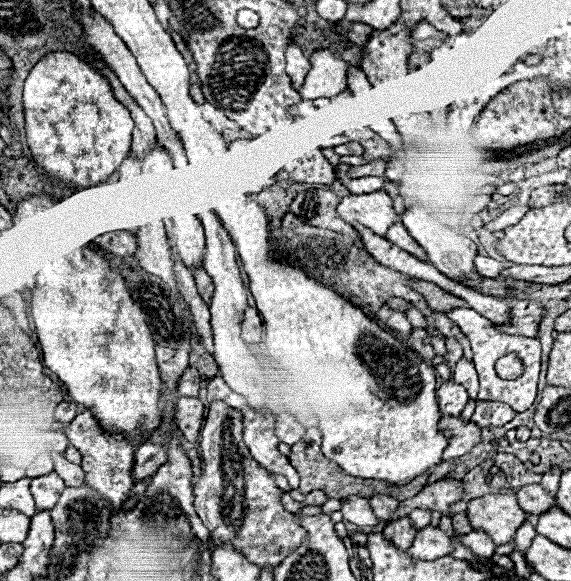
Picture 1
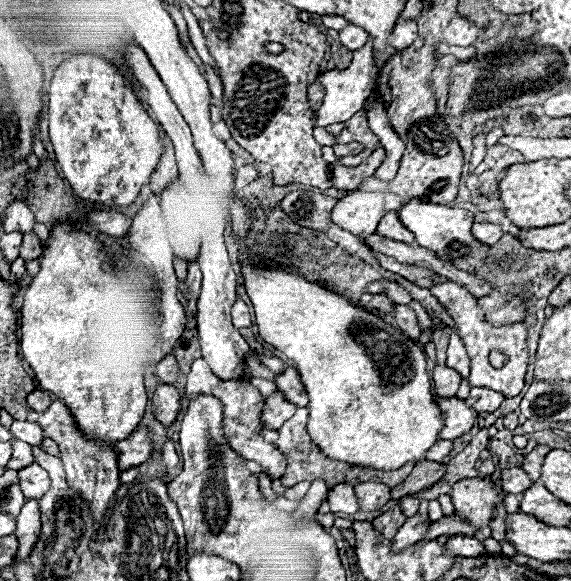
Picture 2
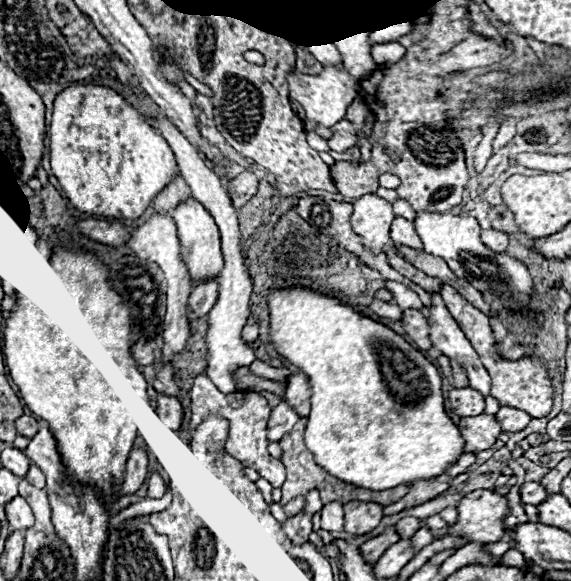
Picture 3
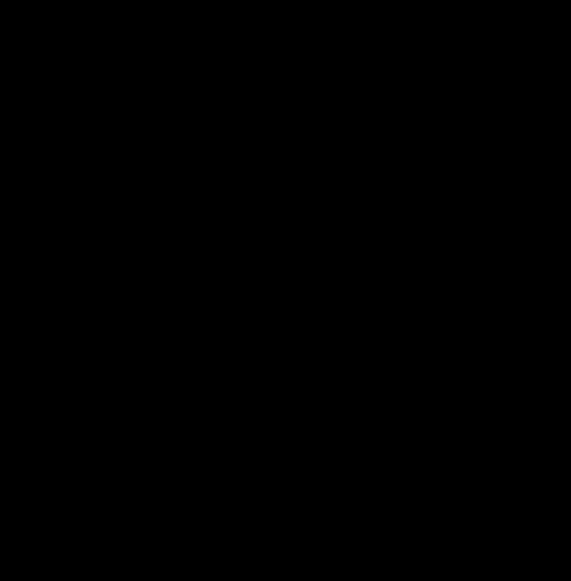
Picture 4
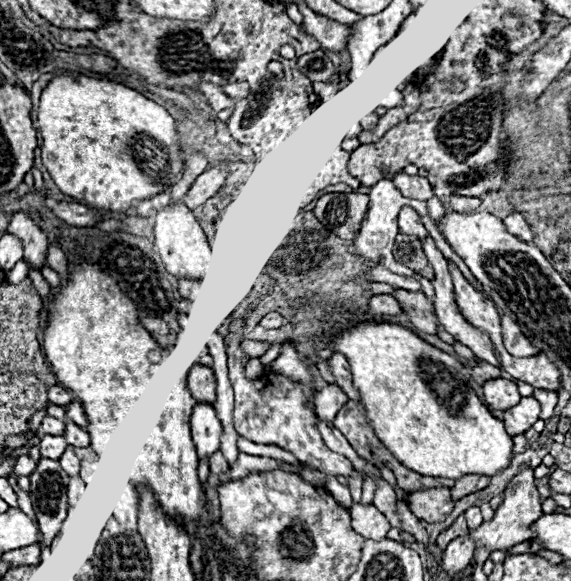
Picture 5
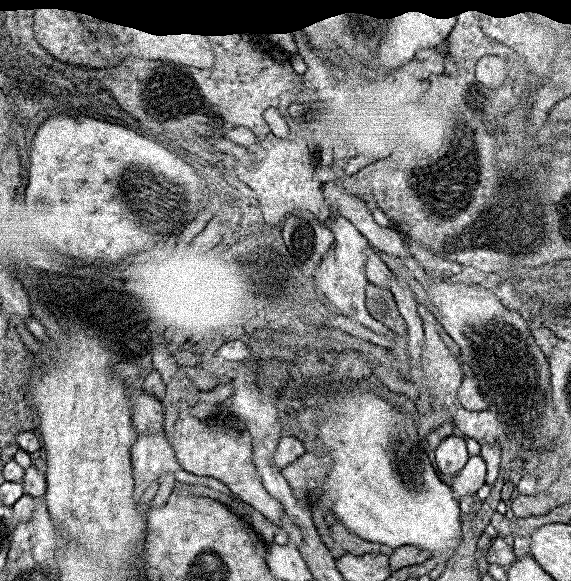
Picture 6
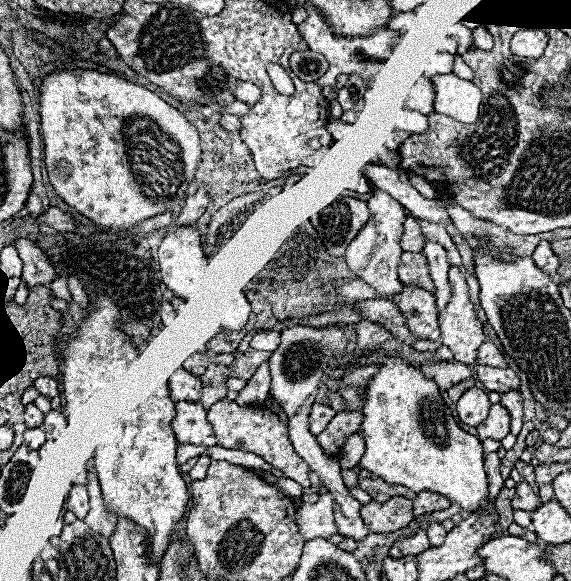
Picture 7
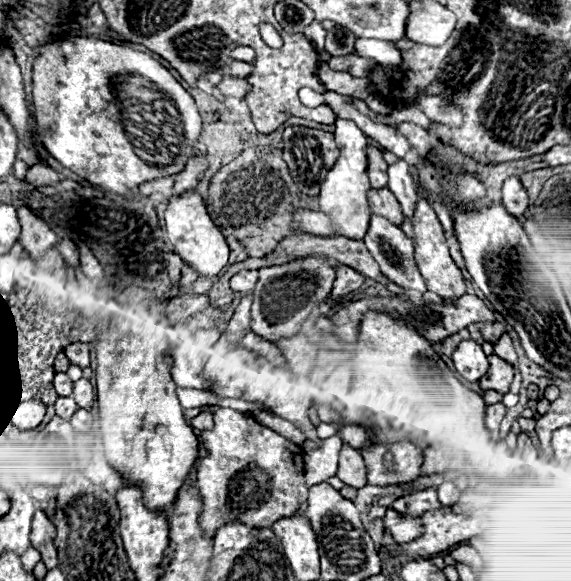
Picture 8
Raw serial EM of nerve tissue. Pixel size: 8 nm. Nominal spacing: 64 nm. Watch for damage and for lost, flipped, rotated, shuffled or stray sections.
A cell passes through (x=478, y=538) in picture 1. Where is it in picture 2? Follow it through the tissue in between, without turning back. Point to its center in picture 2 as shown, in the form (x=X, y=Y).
(x=452, y=526)

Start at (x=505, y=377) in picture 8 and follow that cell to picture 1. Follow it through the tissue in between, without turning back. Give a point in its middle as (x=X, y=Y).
(x=464, y=437)

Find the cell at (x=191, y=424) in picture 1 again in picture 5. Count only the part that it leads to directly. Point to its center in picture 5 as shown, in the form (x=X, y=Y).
(x=200, y=380)

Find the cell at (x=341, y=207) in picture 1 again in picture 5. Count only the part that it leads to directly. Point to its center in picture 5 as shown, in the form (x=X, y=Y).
(x=377, y=233)

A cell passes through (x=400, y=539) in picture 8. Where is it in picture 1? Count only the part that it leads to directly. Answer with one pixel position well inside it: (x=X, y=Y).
(x=431, y=544)

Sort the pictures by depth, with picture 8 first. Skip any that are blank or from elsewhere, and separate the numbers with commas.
8, 7, 6, 5, 3, 2, 1

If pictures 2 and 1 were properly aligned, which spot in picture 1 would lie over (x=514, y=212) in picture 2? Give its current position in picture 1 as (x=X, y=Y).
(x=521, y=251)

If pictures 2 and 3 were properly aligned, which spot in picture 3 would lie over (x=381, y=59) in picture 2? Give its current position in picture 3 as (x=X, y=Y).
(x=354, y=71)

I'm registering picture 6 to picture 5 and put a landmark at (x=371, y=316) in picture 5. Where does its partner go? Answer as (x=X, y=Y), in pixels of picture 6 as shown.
(x=347, y=374)

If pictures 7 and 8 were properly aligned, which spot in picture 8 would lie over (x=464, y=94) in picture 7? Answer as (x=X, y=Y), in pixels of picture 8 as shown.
(x=434, y=20)

